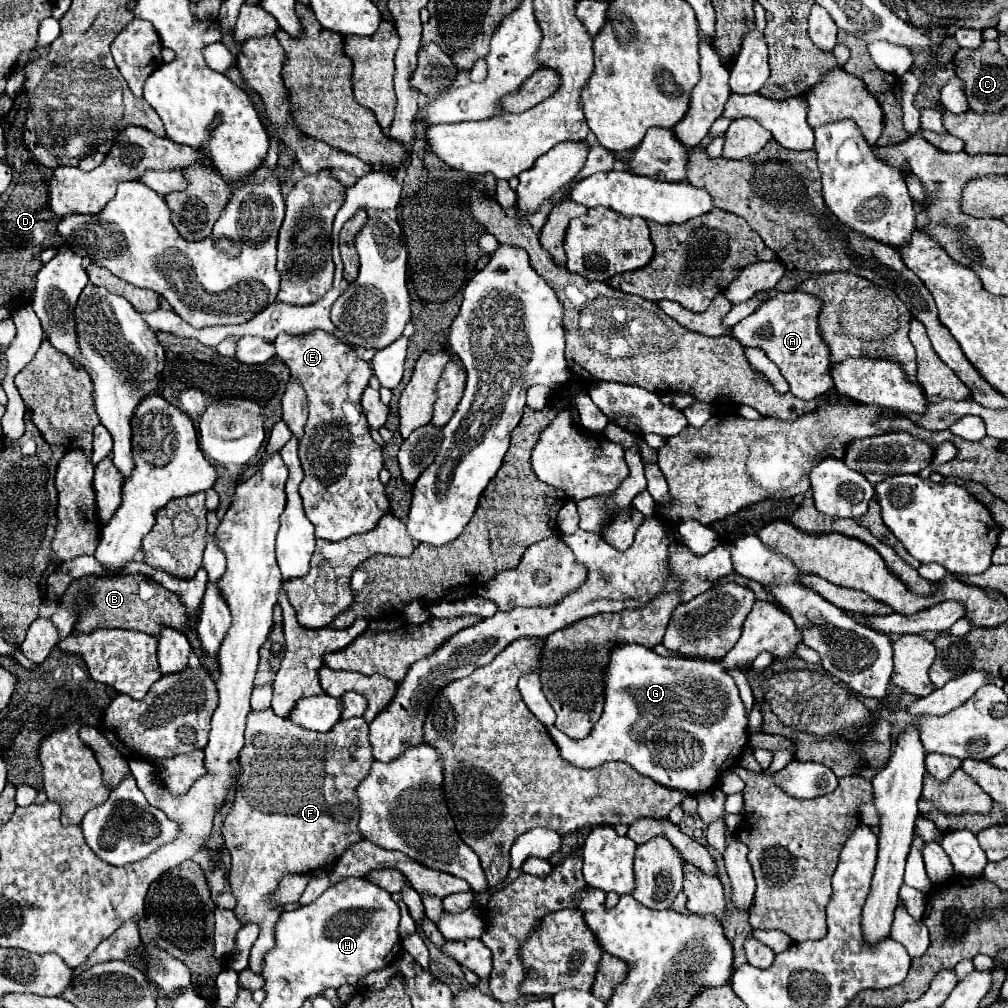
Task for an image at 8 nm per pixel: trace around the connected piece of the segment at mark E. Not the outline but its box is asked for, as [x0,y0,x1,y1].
[274,330,390,540]

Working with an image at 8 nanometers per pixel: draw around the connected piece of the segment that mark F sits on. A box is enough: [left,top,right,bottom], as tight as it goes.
[223,708,374,972]

